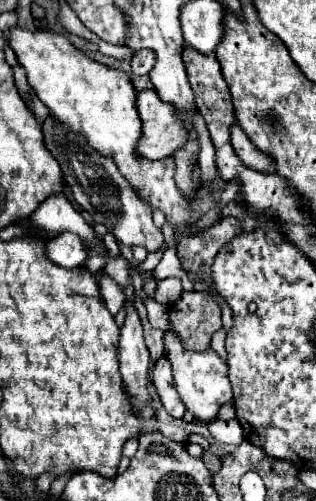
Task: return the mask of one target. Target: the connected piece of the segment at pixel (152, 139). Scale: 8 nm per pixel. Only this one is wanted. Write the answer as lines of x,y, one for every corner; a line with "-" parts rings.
144,89
136,95
138,113
142,119
142,139
138,141
138,155
146,159
170,157
172,151
180,151
188,143
188,131
182,123
182,115
164,103
154,89

